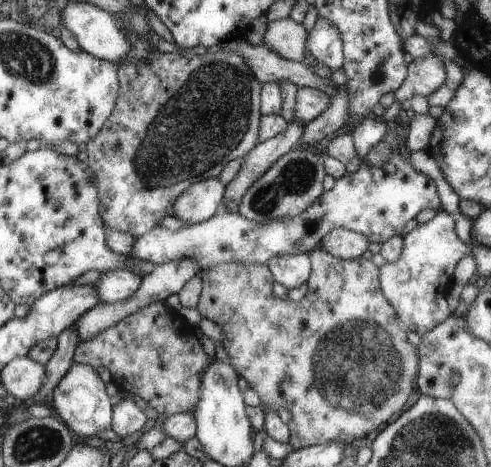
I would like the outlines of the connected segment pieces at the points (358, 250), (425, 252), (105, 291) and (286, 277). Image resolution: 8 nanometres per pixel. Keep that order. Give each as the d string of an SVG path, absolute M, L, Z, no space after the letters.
M337 227L321 240L321 246L335 258L351 260L365 252L367 239L364 234Z
M442 209L428 222L417 224L402 238L400 255L393 262L380 266L379 283L384 297L391 303L405 329L421 337L447 320L447 284L453 266L465 255L472 257L472 250L455 236L453 218Z
M123 268L101 274L93 285L100 302L112 303L131 296L140 287L142 277Z
M307 253L294 255L277 255L265 261L265 266L272 271L273 281L286 289L298 287L307 282L309 276L309 259Z

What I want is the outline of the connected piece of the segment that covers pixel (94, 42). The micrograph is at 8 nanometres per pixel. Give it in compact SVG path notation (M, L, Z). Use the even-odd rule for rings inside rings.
M67 1L62 11L61 26L64 26L78 42L79 48L95 58L110 62L119 63L130 52L130 44L124 32L114 21L112 13L101 10L89 2Z

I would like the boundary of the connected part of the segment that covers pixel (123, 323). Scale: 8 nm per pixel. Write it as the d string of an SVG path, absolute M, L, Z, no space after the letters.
M164 301L154 302L137 309L118 320L113 326L96 334L88 341L77 344L72 356L73 363L85 363L89 366L103 366L110 372L111 381L118 391L129 392L142 398L147 406L161 414L185 413L193 410L200 398L201 374L210 363L209 358L195 337L195 326L190 325L176 310L168 310Z

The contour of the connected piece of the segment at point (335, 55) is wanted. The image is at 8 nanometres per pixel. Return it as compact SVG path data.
M317 16L308 33L306 50L327 68L341 70L344 62L342 36L327 19Z

